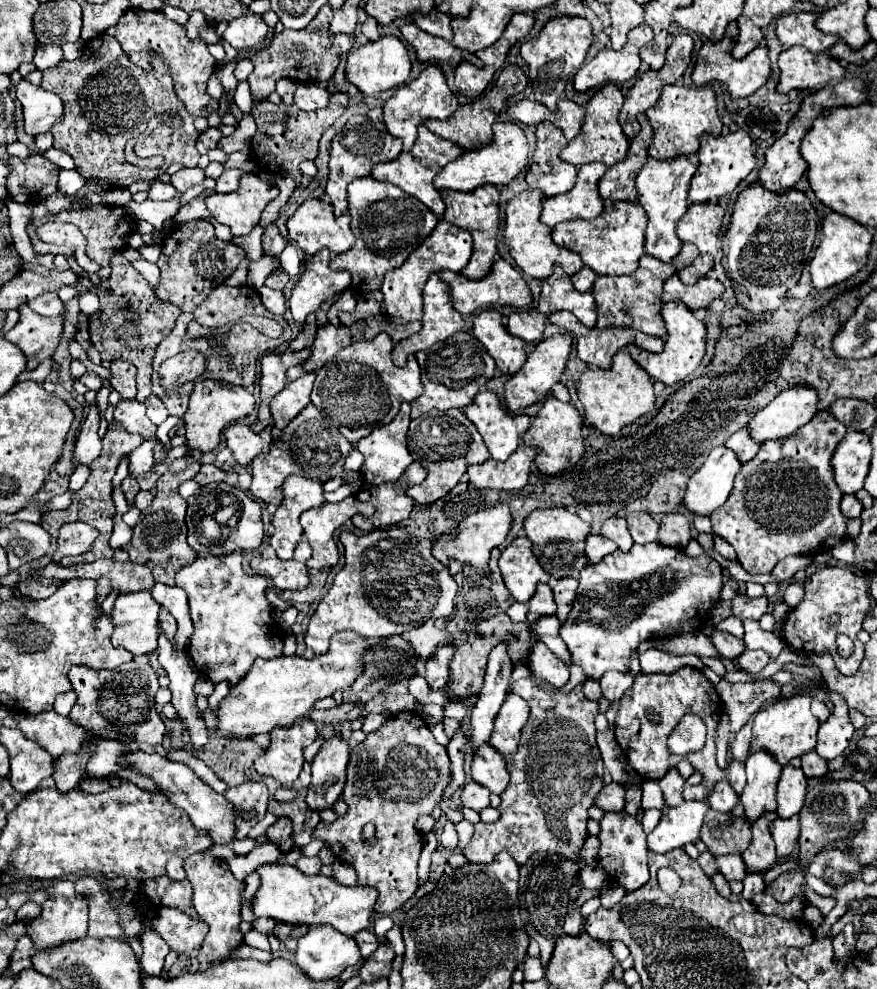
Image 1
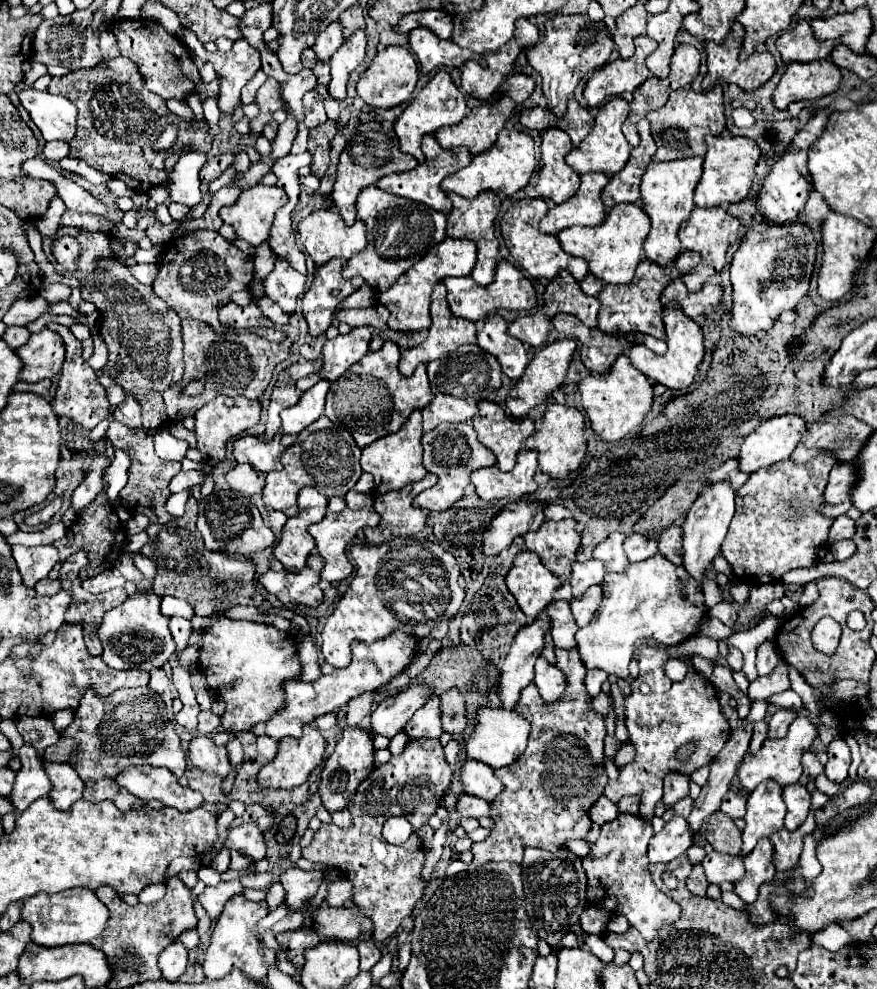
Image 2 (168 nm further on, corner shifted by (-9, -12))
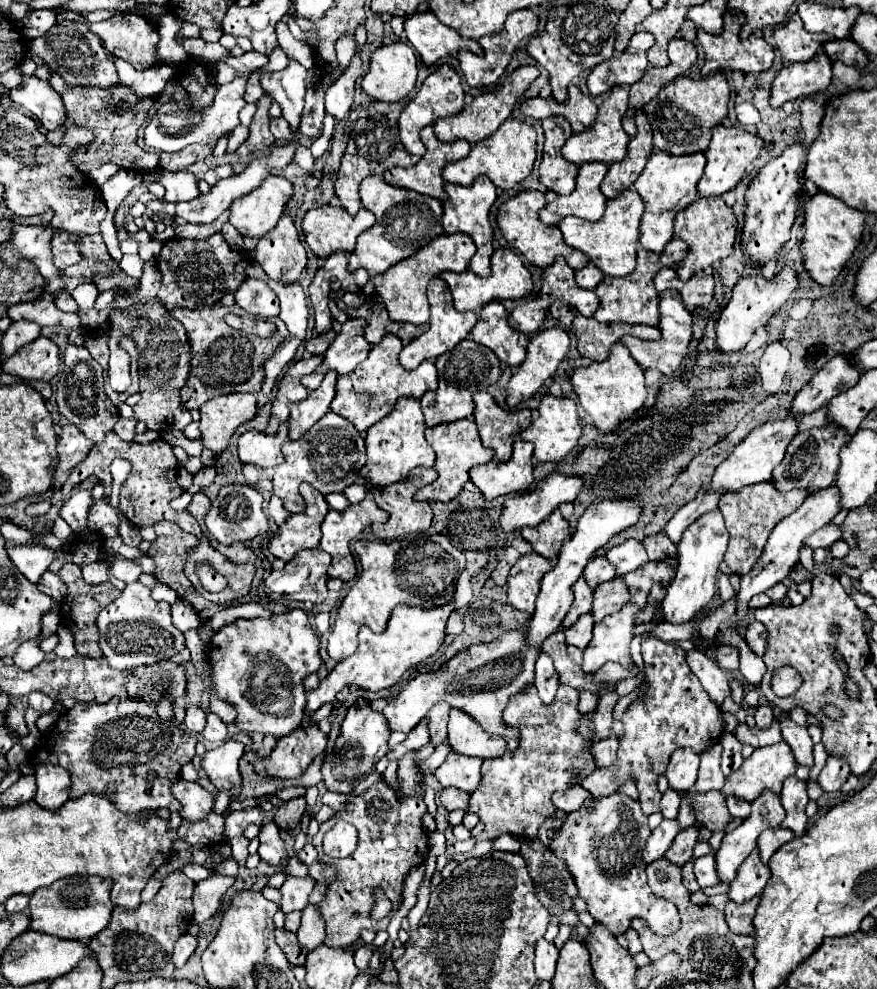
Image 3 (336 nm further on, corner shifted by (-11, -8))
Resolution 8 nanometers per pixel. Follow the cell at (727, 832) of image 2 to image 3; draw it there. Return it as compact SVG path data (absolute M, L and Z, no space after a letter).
M707 792L699 798L691 800L693 810L701 826L709 832L725 832L727 824L731 822L731 814L725 806L725 796L721 792Z

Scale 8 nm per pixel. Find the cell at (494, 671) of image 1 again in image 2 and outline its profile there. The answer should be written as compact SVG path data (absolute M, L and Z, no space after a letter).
M543 612L531 624L525 624L511 644L509 656L501 662L499 698L505 710L513 710L521 690L533 680L533 666L545 648L545 632L549 630L549 616Z

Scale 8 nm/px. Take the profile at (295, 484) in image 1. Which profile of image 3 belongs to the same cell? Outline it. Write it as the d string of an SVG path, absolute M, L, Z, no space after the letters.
M311 484L301 486L301 496L305 498L305 512L291 514L279 532L269 542L269 550L273 556L289 562L297 556L299 550L317 548L321 530L319 524L323 522L325 514L329 512L329 504L321 492L317 492Z

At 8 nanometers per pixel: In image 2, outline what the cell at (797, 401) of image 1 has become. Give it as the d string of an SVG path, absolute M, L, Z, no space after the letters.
M785 414L765 420L741 444L737 456L741 472L753 474L775 462L787 460L805 434L807 424L801 416Z

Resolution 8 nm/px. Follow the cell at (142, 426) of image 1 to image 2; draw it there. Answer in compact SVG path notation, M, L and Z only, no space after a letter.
M111 422L105 436L105 440L109 440L113 444L113 448L121 448L121 450L131 450L131 468L129 468L129 484L125 486L125 490L121 490L121 500L123 506L131 512L131 514L145 514L153 524L165 524L171 522L175 516L169 514L165 510L165 502L171 496L169 492L169 482L171 478L181 470L179 462L167 462L155 456L153 452L153 438L147 434L145 428L141 428L139 432L131 432L125 426L121 426L121 422Z

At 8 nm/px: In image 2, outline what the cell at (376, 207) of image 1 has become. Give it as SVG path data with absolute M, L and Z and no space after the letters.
M377 186L361 190L357 198L357 216L367 224L369 242L361 254L349 258L343 268L343 276L349 280L359 274L375 292L387 290L407 268L419 262L429 248L445 238L447 218L443 212L403 196L381 192Z

